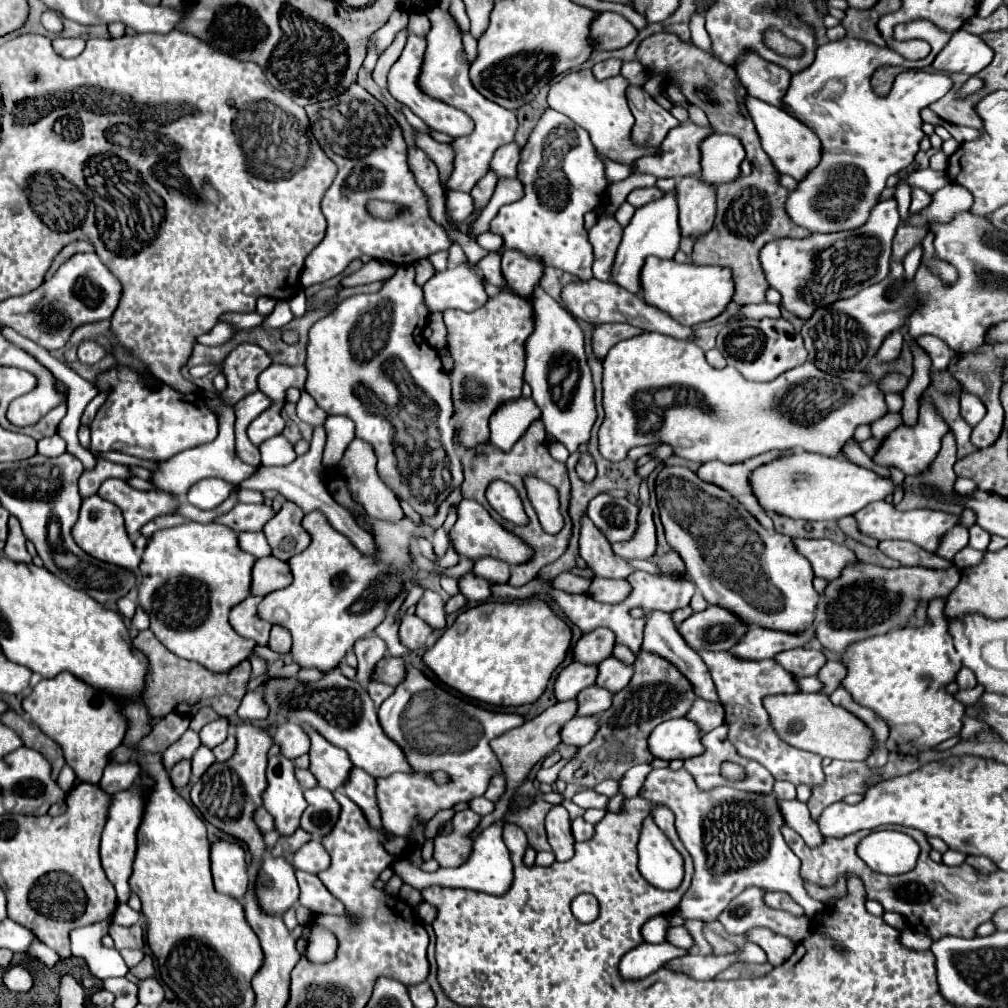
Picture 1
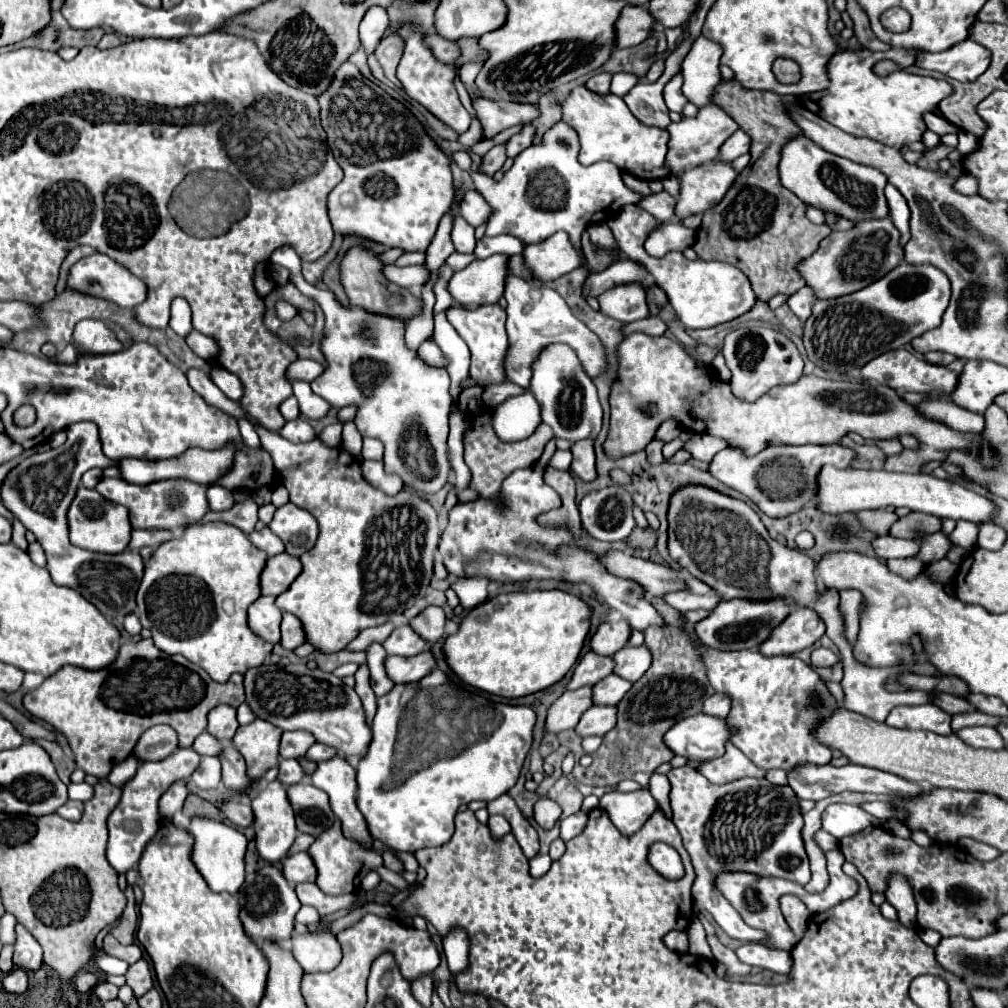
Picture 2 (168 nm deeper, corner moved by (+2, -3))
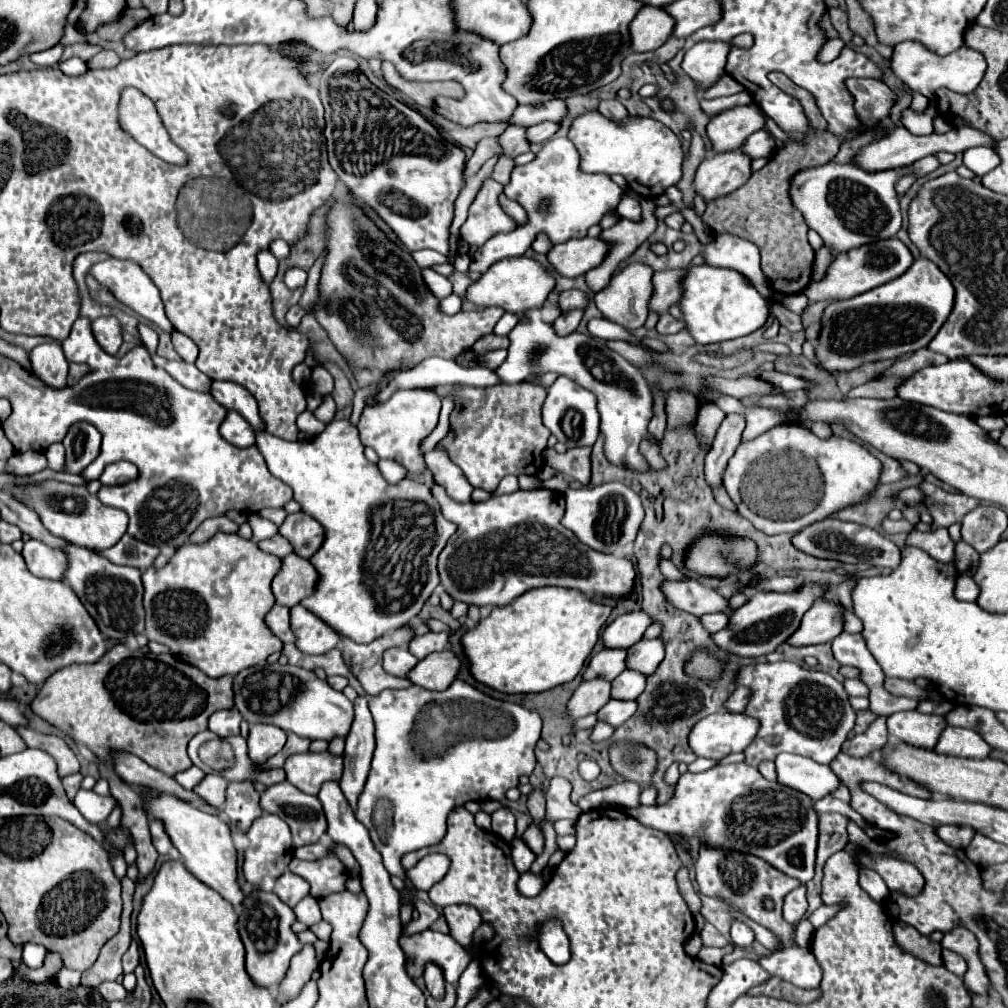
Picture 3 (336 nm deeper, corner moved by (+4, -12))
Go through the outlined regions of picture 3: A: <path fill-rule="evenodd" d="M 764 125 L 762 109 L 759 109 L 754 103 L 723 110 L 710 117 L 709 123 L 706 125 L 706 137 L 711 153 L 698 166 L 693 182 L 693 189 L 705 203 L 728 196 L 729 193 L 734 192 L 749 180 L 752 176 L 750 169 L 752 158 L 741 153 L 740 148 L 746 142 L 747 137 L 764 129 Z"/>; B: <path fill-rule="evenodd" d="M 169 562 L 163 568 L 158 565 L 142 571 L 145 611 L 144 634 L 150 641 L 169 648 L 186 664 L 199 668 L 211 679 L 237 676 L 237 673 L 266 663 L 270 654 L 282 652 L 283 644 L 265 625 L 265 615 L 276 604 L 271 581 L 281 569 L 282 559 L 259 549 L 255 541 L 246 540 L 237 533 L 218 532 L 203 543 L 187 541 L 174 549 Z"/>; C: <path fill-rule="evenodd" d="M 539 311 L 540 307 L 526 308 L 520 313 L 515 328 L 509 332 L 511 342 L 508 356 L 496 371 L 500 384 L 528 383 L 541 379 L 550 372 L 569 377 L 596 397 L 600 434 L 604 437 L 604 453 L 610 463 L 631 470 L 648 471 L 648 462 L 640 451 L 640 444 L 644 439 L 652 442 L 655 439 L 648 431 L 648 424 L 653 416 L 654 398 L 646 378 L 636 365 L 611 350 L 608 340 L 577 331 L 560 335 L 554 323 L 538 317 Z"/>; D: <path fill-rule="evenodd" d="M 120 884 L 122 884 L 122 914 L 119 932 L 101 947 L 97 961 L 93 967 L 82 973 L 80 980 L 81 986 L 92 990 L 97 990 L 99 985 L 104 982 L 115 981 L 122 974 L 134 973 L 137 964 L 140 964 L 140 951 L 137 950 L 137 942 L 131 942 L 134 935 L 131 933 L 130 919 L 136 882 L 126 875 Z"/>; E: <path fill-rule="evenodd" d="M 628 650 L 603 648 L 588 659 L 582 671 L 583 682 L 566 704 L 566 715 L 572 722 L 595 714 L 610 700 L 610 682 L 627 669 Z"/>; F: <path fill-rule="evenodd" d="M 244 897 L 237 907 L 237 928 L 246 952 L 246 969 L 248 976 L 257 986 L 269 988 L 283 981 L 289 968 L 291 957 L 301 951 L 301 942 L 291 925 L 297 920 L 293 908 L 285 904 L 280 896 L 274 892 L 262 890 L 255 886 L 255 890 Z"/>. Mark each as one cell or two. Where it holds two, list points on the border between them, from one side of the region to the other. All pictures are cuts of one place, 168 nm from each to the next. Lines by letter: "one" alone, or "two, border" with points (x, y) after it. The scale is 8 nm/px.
A: two, border (739, 151), (733, 149), (731, 151), (711, 153)
B: one
C: one
D: two, border (131, 942), (120, 957), (121, 969), (124, 973)
E: two, border (583, 681), (601, 678), (609, 682)
F: one

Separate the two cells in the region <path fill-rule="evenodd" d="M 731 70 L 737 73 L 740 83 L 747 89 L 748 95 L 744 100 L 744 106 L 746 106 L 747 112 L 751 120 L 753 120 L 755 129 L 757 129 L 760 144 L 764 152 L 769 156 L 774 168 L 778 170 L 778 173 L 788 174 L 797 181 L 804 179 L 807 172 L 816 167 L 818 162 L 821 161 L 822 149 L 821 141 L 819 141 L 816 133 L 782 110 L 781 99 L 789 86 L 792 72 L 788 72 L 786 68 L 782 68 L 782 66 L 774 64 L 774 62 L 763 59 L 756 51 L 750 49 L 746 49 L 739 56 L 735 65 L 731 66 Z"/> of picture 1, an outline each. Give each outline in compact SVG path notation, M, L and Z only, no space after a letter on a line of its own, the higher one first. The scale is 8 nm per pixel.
M746 49L731 70L737 73L748 95L782 108L781 99L787 90L792 72L763 59L754 50Z
M751 95L745 98L744 106L757 129L764 152L769 156L778 173L788 174L799 181L804 179L807 172L821 161L821 141L816 133L805 124L799 123L795 117L784 112L782 108L777 108Z

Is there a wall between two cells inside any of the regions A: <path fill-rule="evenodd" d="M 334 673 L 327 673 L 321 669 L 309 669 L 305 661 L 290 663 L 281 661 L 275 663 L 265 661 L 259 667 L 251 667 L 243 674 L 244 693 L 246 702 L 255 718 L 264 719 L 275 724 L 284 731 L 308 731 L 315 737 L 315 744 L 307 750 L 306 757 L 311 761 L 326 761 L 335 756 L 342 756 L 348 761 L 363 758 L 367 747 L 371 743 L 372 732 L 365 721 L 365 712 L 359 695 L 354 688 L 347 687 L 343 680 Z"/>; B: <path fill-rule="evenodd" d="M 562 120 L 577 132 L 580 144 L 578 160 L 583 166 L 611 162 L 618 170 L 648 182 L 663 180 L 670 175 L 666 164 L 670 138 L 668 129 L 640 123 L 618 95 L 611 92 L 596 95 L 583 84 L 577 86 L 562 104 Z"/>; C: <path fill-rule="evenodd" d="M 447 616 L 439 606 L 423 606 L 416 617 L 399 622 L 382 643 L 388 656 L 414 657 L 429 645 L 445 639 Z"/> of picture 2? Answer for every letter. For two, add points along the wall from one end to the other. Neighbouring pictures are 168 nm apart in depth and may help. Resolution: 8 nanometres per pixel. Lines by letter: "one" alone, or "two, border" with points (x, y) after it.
A: two, border (316, 742), (324, 742), (331, 746), (337, 755)
B: one
C: two, border (405, 622), (417, 633), (429, 644)

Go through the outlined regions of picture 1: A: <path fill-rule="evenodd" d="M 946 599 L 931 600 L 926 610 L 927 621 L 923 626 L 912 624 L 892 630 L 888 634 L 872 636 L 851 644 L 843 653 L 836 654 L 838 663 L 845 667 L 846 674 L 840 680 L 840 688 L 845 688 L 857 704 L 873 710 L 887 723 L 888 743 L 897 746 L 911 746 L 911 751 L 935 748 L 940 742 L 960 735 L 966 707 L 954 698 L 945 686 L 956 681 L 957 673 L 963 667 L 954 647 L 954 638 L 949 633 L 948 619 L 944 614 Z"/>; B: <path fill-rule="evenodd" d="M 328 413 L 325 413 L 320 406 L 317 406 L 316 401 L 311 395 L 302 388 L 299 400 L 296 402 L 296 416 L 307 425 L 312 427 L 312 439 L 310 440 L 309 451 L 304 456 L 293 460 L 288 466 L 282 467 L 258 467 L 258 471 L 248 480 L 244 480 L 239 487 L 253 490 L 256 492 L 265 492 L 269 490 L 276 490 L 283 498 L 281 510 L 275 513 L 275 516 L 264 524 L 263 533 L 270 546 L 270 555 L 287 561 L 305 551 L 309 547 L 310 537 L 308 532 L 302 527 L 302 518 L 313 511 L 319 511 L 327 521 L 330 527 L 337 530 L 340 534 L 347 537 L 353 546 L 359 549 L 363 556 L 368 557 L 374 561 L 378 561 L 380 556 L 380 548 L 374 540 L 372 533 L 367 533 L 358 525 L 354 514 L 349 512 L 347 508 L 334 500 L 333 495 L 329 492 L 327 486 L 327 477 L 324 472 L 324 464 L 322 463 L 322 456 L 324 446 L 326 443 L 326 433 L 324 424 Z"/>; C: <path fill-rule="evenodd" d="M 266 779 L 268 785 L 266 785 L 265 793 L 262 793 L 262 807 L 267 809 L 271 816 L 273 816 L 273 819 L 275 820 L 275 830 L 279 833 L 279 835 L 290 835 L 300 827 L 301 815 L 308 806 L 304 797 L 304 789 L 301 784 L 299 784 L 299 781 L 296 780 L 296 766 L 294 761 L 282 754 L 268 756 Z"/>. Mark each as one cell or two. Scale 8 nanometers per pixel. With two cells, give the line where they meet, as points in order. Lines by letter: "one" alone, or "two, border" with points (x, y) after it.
A: one
B: two, border (283, 499), (292, 501), (305, 515)
C: one

